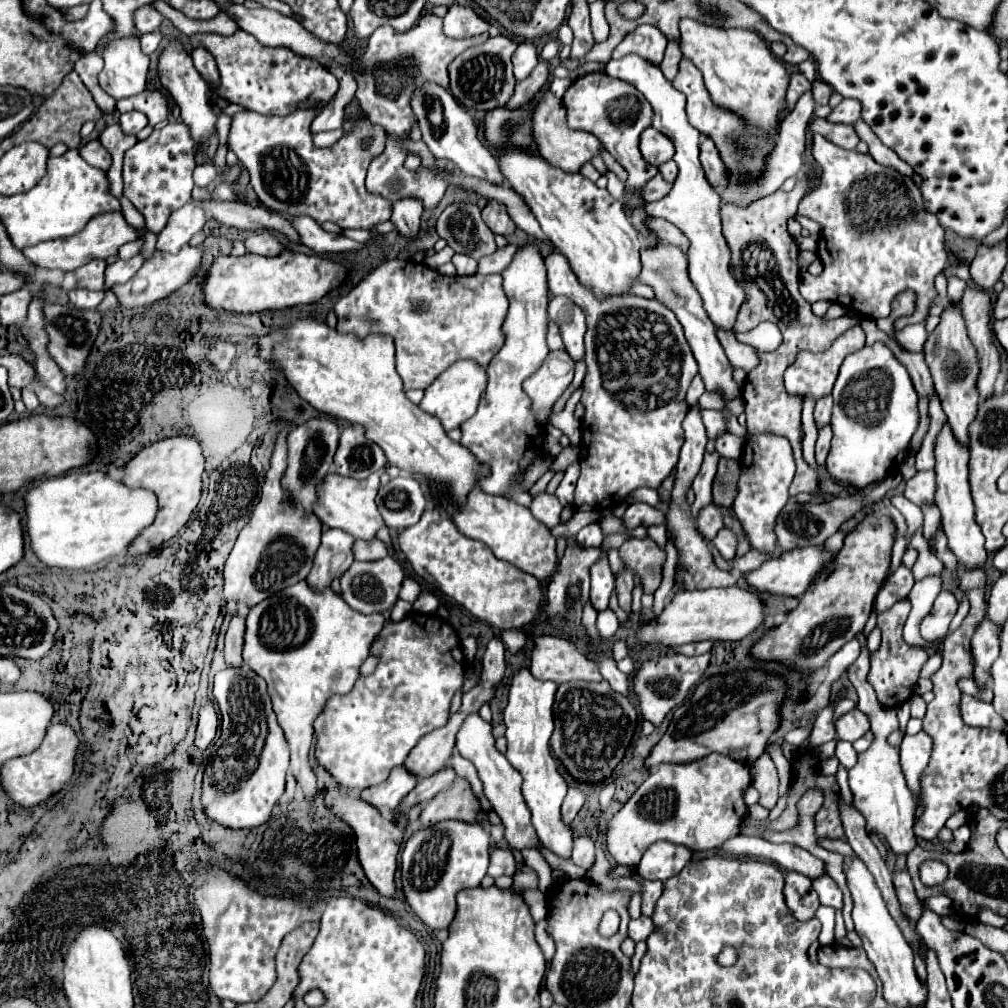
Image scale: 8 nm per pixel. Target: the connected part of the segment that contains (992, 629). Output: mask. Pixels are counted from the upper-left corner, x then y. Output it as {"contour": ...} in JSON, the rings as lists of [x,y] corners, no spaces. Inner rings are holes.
{"contour":[[[985,616],[971,638],[971,654],[975,662],[973,678],[981,690],[991,682],[991,666],[999,654],[999,634],[1001,626]]]}

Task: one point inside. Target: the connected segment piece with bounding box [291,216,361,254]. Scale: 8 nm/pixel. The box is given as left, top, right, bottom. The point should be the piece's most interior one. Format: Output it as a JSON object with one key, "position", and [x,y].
{"position":[311,234]}

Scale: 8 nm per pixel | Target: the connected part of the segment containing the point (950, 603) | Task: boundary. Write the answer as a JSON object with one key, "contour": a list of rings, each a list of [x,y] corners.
{"contour":[[[943,590],[937,596],[931,612],[921,620],[919,628],[921,628],[923,640],[927,640],[927,642],[943,640],[949,632],[949,624],[951,624],[955,612],[957,612],[957,598],[951,592]]]}

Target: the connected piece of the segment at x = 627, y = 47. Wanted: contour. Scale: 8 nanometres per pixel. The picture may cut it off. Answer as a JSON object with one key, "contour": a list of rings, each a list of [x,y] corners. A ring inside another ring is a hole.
{"contour":[[[643,24],[633,34],[627,34],[627,38],[623,38],[623,42],[613,50],[612,59],[619,59],[623,54],[633,52],[653,64],[661,64],[665,46],[667,38],[663,38],[663,34],[655,30],[655,26]]]}

